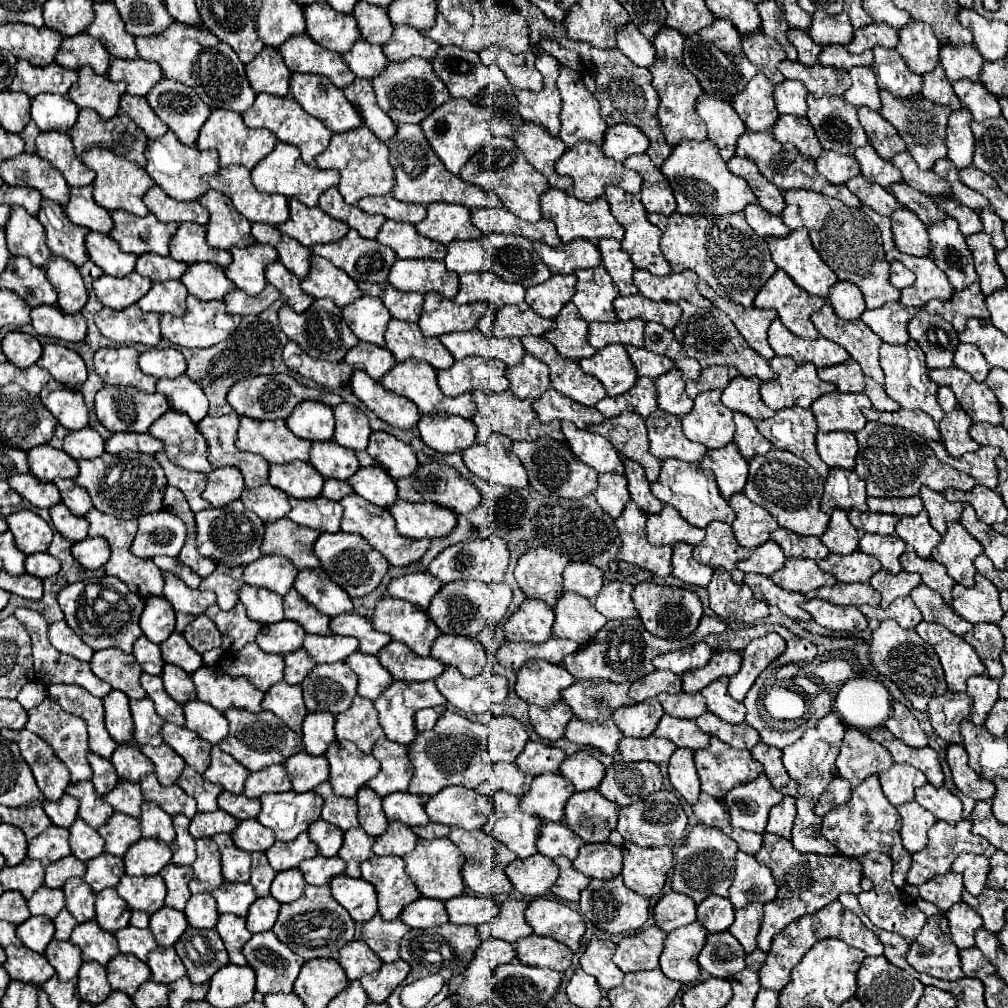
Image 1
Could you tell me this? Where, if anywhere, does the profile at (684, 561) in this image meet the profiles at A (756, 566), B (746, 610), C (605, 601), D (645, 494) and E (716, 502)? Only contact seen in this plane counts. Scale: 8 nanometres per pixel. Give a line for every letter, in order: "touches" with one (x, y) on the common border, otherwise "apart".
A: apart
B: touches (710, 578)
C: apart
D: apart
E: apart

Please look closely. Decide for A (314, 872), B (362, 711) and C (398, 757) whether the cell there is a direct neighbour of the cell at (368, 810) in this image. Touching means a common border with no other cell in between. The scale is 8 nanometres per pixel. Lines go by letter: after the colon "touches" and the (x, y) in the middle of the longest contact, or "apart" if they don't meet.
A: apart
B: apart
C: touches (374, 790)

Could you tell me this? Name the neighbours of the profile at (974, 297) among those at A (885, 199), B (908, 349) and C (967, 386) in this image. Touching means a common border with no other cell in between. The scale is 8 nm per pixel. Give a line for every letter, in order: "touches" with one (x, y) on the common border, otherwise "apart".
A: apart
B: apart
C: apart

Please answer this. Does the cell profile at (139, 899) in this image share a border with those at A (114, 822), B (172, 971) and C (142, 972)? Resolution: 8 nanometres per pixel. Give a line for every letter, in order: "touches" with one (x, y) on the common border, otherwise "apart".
A: apart
B: apart
C: apart

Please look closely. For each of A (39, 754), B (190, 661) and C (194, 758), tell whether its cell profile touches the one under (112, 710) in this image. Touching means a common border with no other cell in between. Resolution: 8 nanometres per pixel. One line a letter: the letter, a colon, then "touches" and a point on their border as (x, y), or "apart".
A: apart
B: apart
C: apart

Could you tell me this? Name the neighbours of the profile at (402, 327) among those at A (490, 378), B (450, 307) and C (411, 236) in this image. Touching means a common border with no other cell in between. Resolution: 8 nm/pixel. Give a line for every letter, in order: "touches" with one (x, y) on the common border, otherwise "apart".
A: touches (447, 367)
B: touches (425, 335)
C: apart

